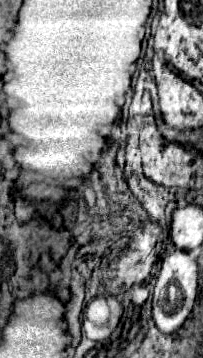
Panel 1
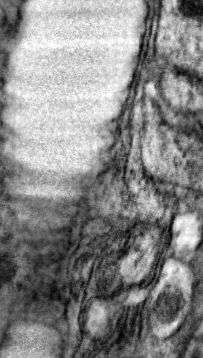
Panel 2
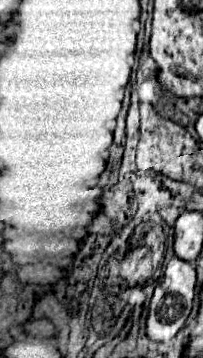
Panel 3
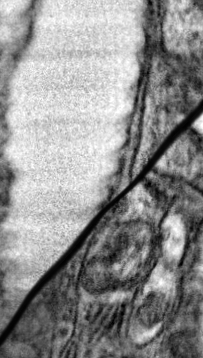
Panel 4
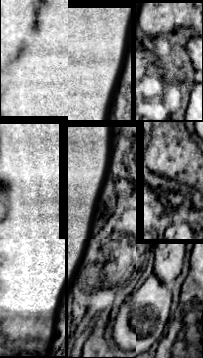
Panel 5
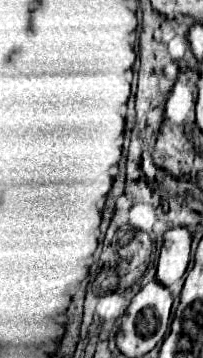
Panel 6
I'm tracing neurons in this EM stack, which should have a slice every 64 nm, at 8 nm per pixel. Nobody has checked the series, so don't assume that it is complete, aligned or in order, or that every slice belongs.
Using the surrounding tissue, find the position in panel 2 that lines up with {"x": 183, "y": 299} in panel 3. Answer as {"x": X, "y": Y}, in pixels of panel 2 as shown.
{"x": 177, "y": 301}

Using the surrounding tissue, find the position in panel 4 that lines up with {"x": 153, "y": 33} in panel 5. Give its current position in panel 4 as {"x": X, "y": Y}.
{"x": 176, "y": 39}

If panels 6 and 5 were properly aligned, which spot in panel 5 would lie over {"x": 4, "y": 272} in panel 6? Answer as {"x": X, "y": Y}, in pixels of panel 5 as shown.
{"x": 13, "y": 271}

